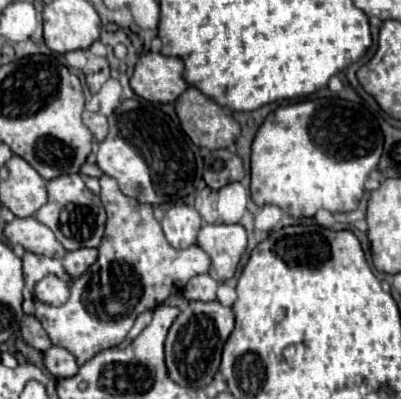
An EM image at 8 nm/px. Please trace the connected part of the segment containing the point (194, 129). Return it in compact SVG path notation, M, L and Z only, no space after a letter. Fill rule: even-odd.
M189 87L175 101L175 111L181 121L181 129L199 147L223 149L239 137L241 129L231 113L201 95L195 87Z

